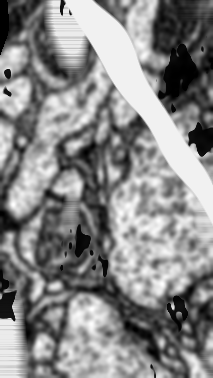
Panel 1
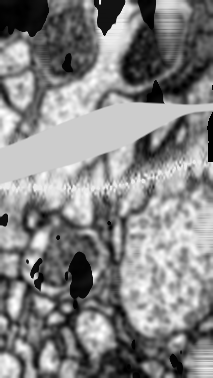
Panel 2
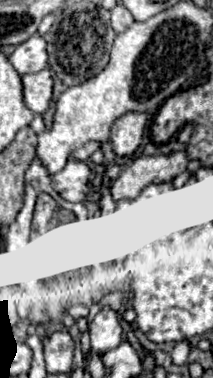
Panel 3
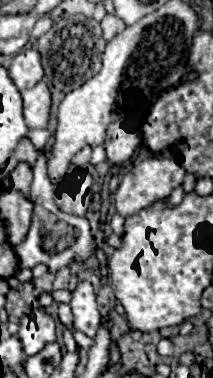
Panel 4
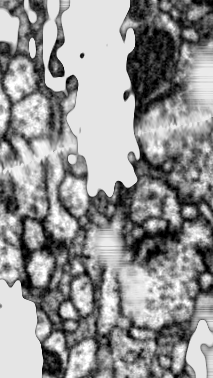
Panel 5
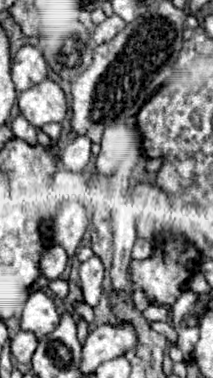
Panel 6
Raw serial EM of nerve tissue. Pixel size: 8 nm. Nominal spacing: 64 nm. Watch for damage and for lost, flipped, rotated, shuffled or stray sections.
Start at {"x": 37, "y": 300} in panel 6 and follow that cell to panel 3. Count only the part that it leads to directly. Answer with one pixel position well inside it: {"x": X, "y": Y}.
{"x": 59, "y": 351}

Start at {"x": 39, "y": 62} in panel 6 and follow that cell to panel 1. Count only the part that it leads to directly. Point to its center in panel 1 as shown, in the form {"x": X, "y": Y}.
{"x": 14, "y": 59}

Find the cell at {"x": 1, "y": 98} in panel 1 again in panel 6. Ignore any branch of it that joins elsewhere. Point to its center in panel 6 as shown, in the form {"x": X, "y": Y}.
{"x": 45, "y": 104}

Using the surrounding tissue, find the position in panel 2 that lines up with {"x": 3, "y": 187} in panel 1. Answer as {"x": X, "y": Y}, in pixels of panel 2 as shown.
{"x": 14, "y": 203}

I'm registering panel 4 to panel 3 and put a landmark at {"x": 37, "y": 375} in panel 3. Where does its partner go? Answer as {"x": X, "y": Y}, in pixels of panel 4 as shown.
{"x": 22, "y": 367}

